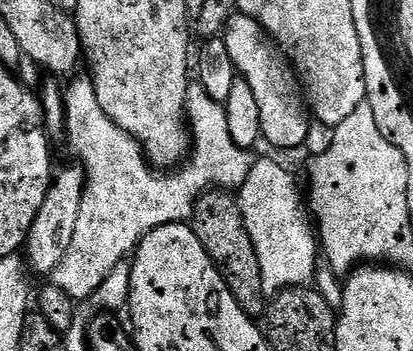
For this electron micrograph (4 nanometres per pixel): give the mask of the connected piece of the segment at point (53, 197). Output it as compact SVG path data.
M75 167L64 168L61 172L59 169L53 175L52 185L46 190L46 198L42 198L42 207L38 209L38 218L34 218L34 226L30 226L30 234L24 241L22 252L26 257L27 267L35 275L37 272L44 278L51 277L62 258L66 258L70 242L74 242L74 230L78 227L78 213L82 211L82 194L86 183L83 167Z

